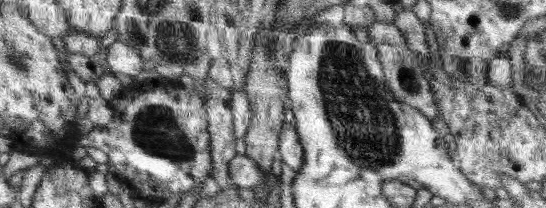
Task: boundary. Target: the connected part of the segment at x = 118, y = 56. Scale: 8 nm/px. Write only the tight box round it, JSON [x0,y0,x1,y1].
[107,40,145,81]

